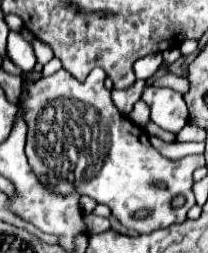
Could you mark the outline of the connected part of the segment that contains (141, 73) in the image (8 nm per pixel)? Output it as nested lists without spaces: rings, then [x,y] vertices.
[[[149,54],[149,56],[145,56],[145,58],[139,58],[139,60],[135,62],[135,66],[133,66],[135,76],[141,78],[141,80],[149,80],[149,78],[153,78],[155,72],[159,70],[161,62],[163,62],[161,54]]]

